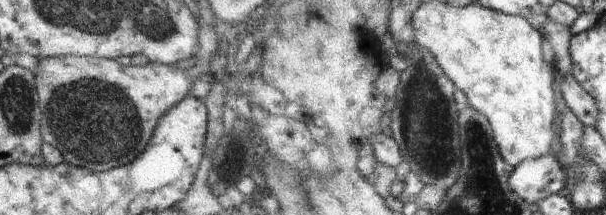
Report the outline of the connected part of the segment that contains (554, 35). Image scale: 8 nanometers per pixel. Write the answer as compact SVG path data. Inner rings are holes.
M550 20L541 31L555 49L555 63L561 73L565 76L574 76L575 65L573 64L571 47L576 34L573 32L573 27Z

